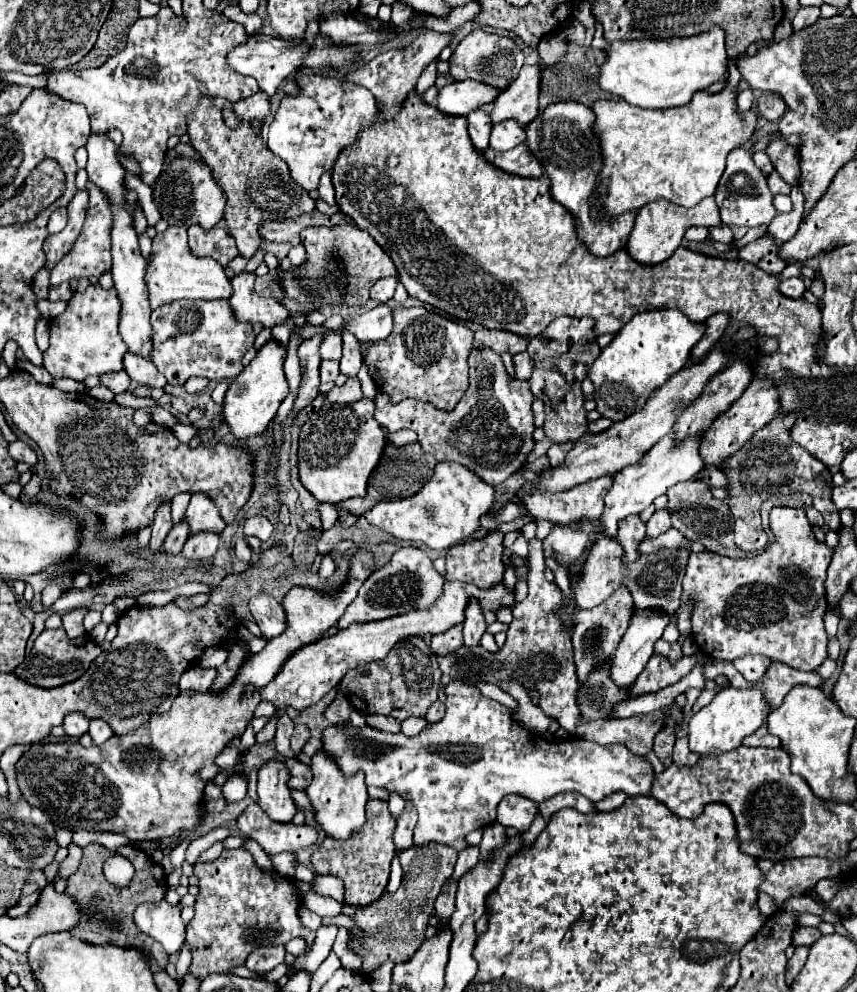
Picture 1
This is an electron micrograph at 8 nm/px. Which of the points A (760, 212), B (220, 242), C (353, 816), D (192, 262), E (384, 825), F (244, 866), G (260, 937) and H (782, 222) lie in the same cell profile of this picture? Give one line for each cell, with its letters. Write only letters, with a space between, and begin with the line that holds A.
A
B
C
D
E
F G
H

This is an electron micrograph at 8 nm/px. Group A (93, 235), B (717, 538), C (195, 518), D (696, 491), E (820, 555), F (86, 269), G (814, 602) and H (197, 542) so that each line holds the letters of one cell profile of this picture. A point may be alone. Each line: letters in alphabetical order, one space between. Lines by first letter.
A F
B D
C
E G
H

